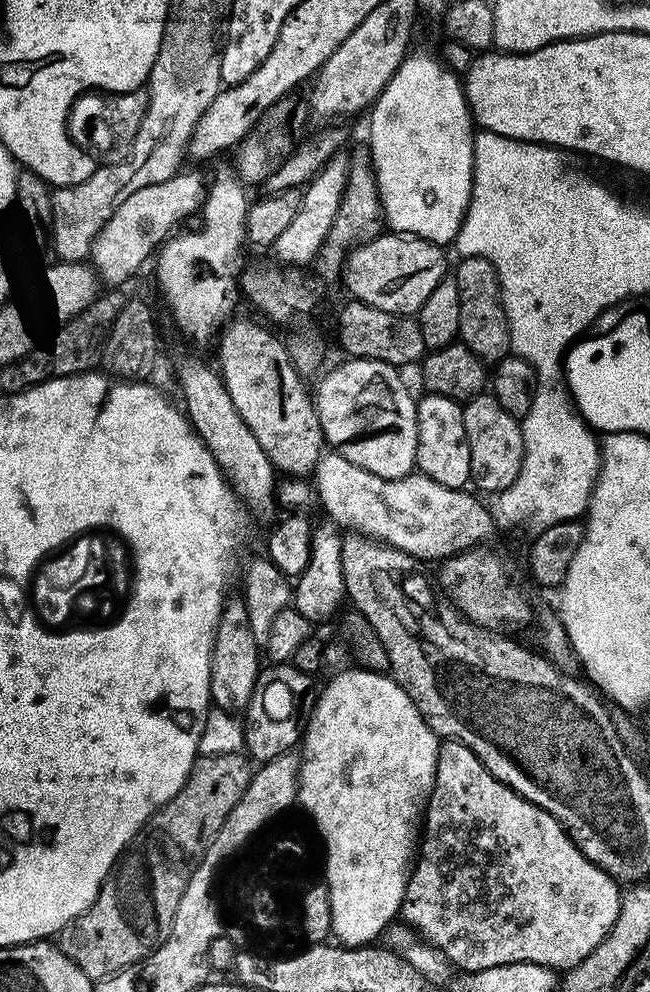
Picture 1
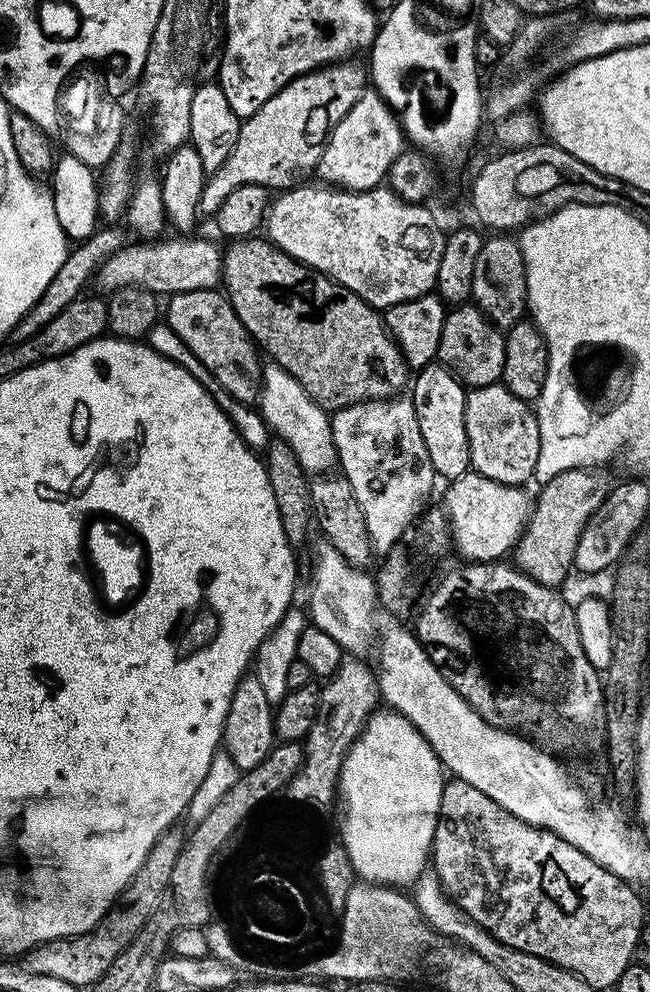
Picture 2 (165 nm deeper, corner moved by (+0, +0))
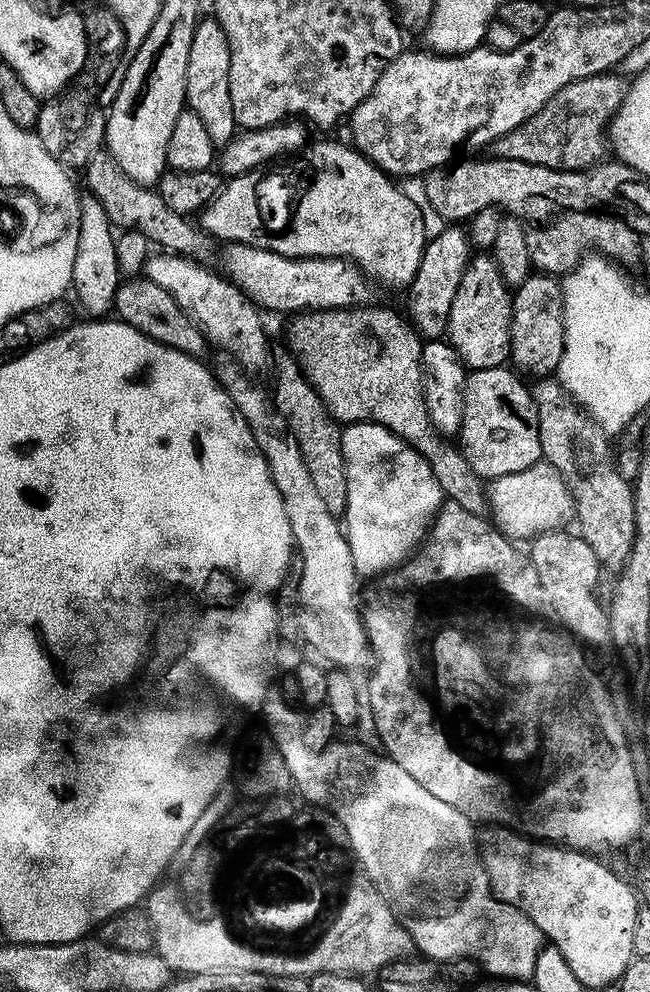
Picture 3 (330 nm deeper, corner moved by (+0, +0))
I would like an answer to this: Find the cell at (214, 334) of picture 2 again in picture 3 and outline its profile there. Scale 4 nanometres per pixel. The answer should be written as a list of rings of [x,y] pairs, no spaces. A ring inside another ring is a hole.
[[[147,278],[125,279],[116,292],[115,315],[123,324],[146,334],[159,344],[170,346],[188,356],[203,357],[206,339],[204,333],[193,323],[189,315],[180,308],[166,289]]]

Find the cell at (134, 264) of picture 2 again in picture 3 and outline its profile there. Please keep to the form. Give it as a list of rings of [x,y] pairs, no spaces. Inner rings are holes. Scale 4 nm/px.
[[[235,242],[225,248],[223,273],[230,282],[251,297],[257,307],[265,311],[297,312],[365,307],[373,301],[373,285],[356,265],[348,261],[328,257],[290,259],[267,248]]]

